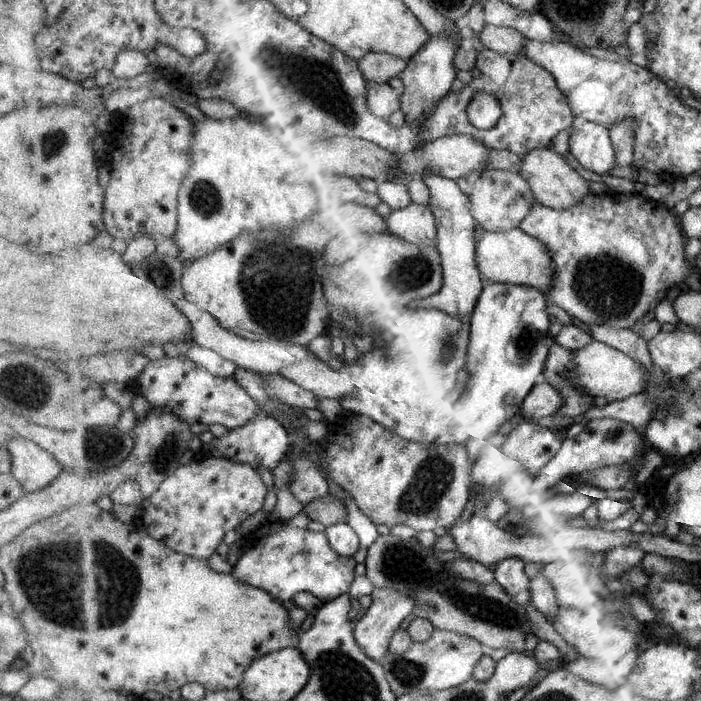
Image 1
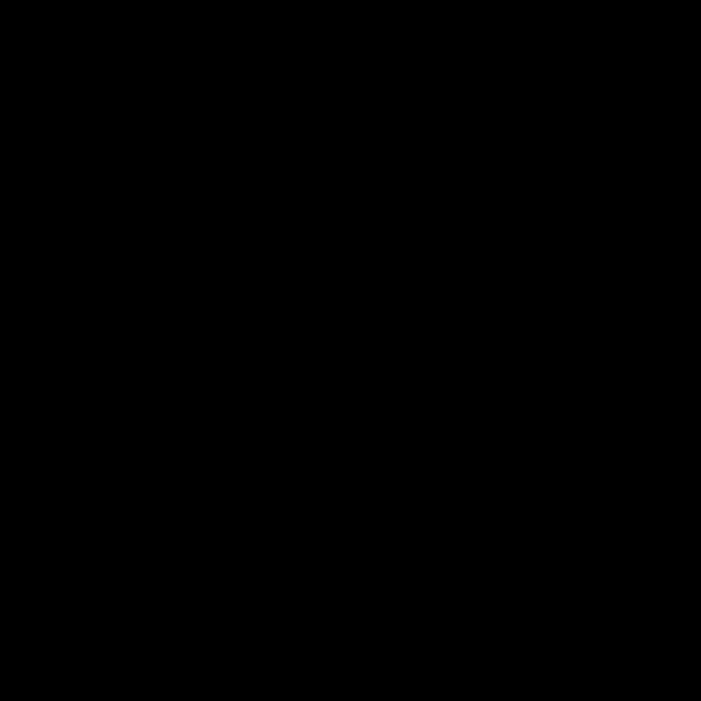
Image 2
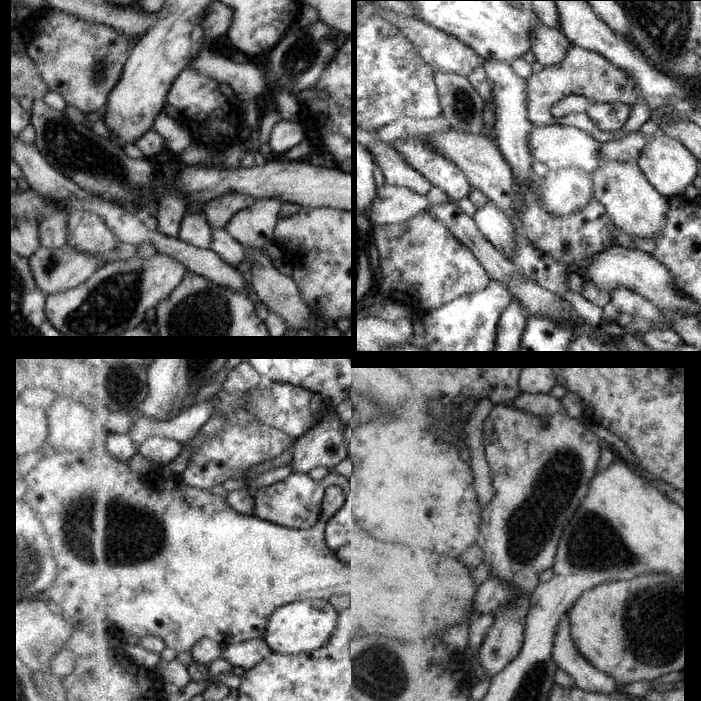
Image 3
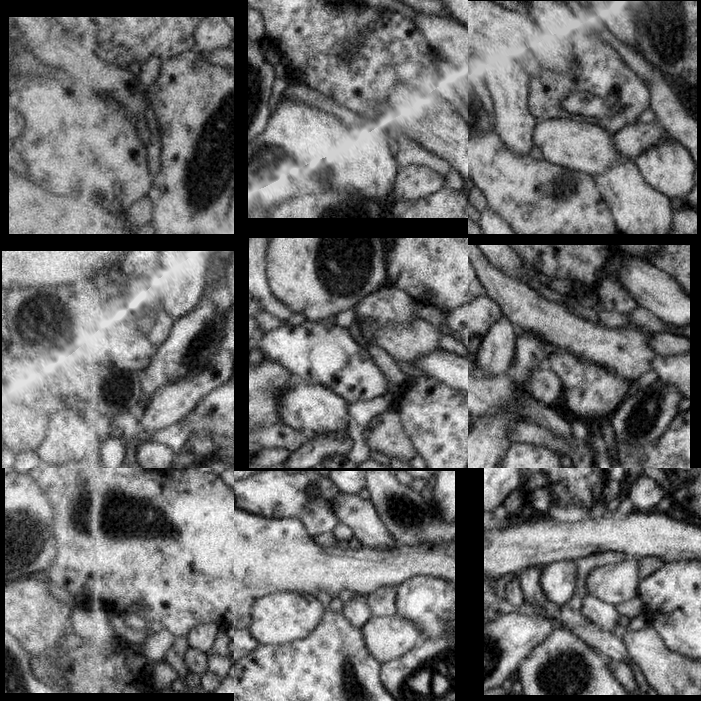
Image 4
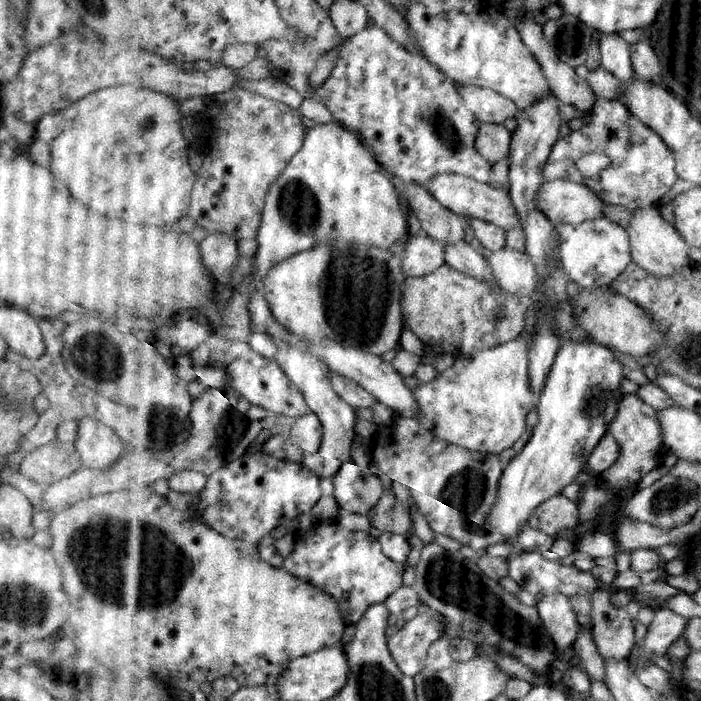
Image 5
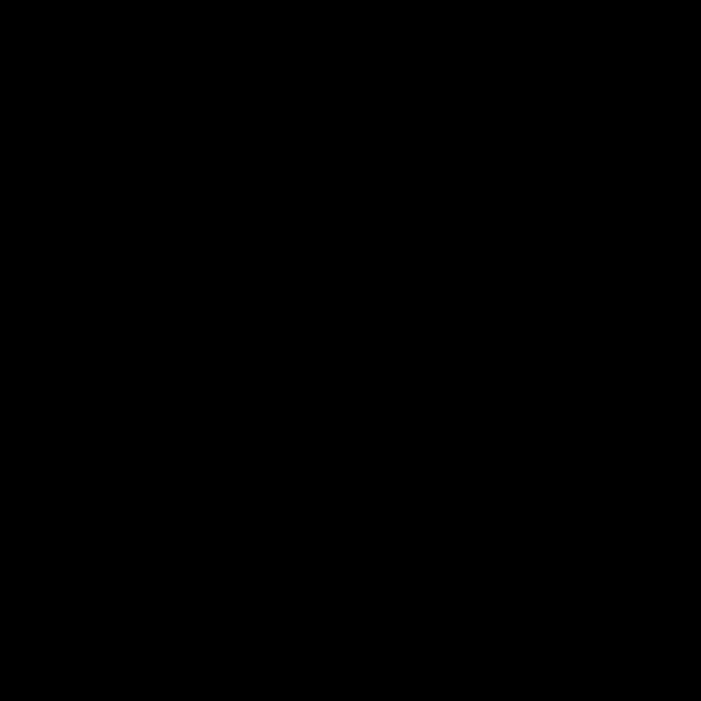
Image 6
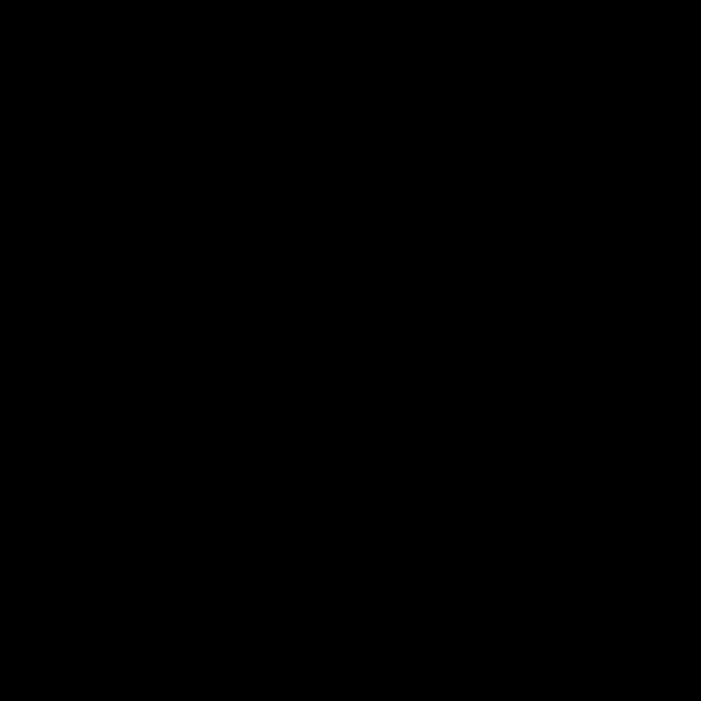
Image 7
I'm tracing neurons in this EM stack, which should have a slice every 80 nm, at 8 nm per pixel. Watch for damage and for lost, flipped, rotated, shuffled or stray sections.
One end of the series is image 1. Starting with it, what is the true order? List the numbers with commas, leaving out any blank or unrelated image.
1, 5, 3, 4

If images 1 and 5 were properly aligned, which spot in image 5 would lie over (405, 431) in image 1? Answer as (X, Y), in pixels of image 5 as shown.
(441, 438)

